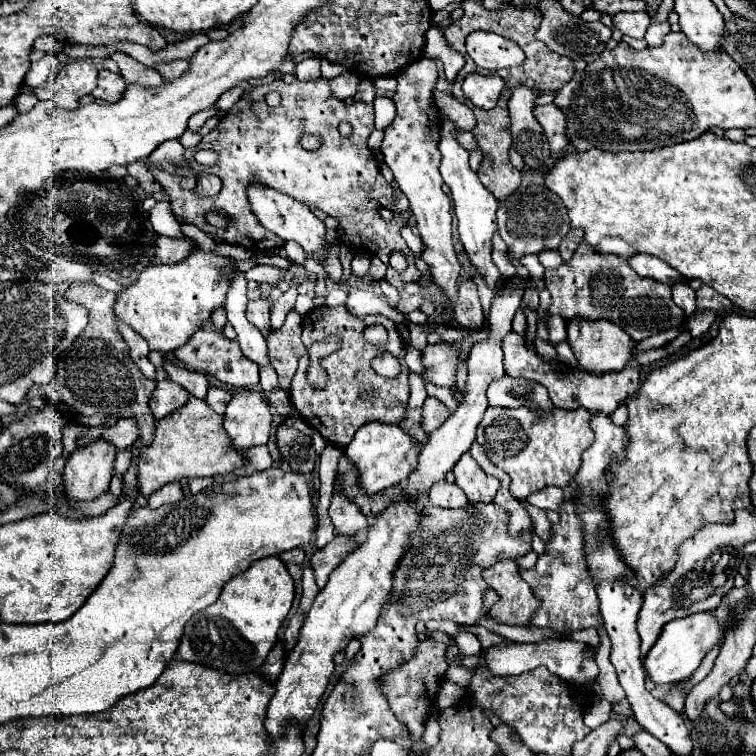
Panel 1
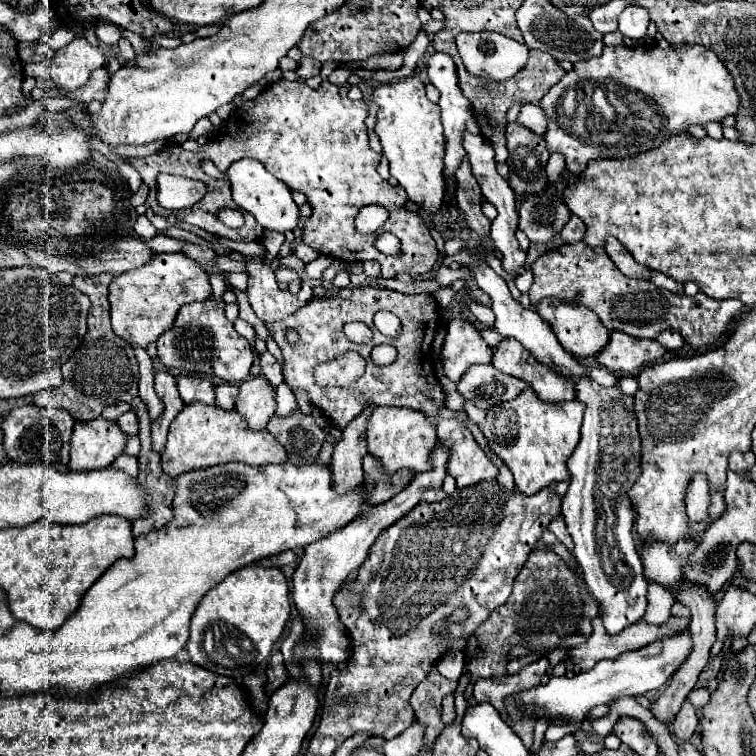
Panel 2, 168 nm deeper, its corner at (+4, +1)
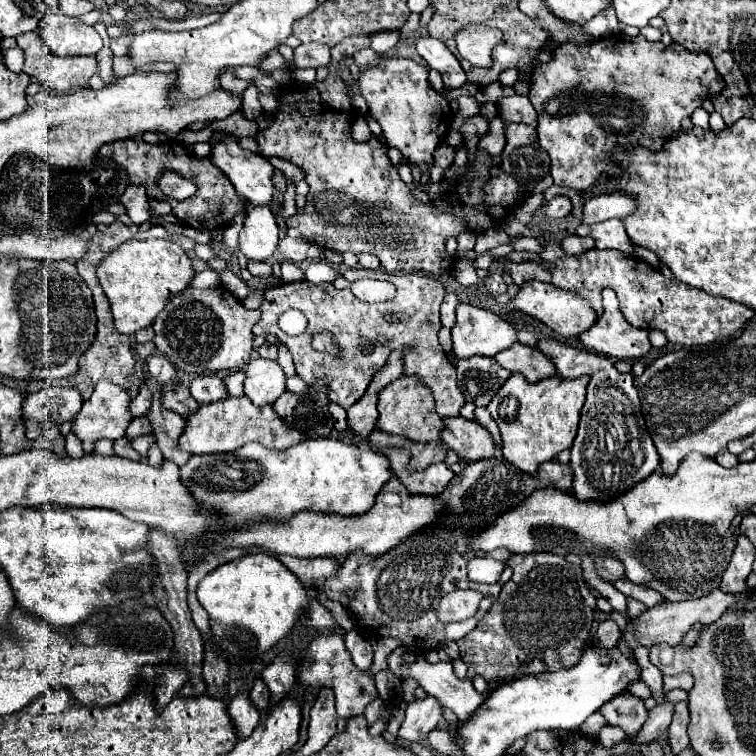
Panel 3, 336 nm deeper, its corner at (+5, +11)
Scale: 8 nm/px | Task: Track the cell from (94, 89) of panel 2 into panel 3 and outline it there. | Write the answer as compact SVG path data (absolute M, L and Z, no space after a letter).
M28 32L16 38L18 48L24 52L24 68L22 72L26 72L28 76L36 78L38 84L44 90L52 90L58 94L66 94L66 92L74 92L78 88L88 86L90 76L98 70L96 66L96 58L94 56L52 56L50 48L46 48L46 44L42 44L42 36L38 36L38 32Z

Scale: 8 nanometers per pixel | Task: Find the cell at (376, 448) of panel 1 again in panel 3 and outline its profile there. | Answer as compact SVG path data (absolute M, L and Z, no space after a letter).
M400 376L398 380L390 382L378 396L378 430L388 434L406 436L416 442L432 442L440 440L440 430L444 428L444 420L436 414L432 390L418 380L418 376Z

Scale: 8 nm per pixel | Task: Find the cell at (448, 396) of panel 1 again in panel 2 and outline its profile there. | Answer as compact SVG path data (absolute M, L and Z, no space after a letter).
M455 418L437 424L437 436L451 444L447 472L455 478L457 488L473 486L483 480L497 478L497 468L479 448L471 432Z

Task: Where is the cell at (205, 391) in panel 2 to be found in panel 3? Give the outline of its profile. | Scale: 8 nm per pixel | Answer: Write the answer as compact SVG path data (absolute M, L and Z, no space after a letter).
M214 374L192 380L192 382L190 382L190 392L192 392L192 396L194 396L200 404L218 402L218 400L222 400L222 398L228 396L222 378L214 376Z

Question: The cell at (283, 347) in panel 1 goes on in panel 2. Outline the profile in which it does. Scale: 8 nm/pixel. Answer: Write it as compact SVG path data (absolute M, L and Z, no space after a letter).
M269 352L261 354L261 370L265 374L265 378L271 382L271 386L279 386L283 382L283 372L281 372L281 364L277 362L277 358Z

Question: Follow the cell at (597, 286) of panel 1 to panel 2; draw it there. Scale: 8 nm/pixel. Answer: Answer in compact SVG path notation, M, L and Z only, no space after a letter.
M585 242L563 244L551 252L539 256L533 266L533 286L529 290L531 310L537 310L537 302L543 298L559 298L575 302L593 310L609 330L625 332L633 338L657 338L659 332L673 328L679 330L695 348L713 346L725 334L729 322L741 316L743 304L739 300L713 300L703 292L691 296L673 294L655 286L649 280L633 280L621 274L603 248L589 248Z

